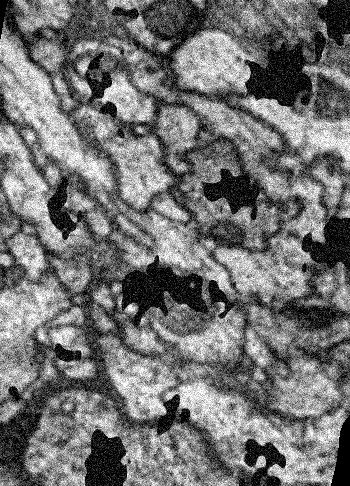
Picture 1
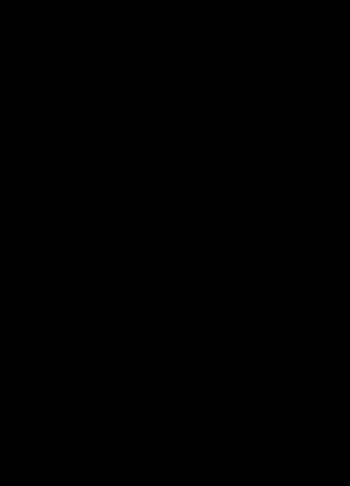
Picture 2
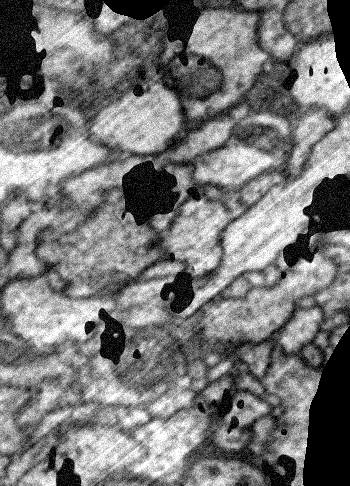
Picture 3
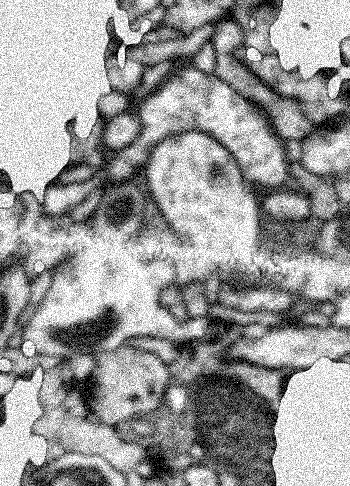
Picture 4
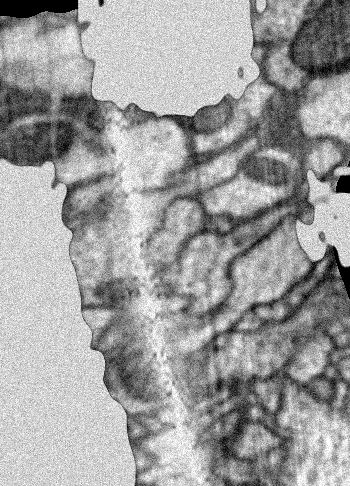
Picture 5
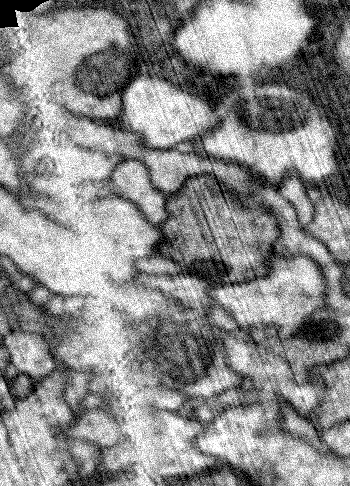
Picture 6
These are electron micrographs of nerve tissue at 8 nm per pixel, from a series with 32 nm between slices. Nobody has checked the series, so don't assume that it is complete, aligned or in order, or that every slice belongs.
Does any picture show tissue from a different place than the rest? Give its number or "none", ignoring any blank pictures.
4

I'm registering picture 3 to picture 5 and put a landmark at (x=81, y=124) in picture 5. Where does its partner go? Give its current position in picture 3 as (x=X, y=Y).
(x=73, y=115)

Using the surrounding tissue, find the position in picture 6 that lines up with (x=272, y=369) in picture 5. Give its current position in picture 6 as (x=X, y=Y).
(x=68, y=361)

